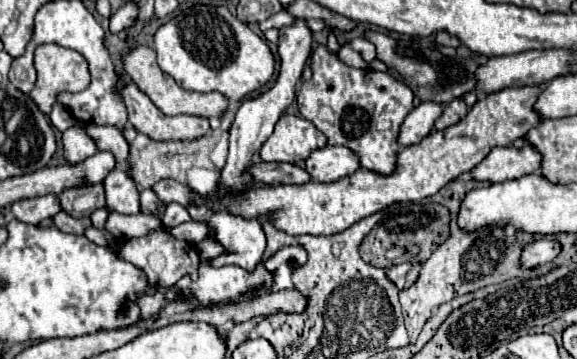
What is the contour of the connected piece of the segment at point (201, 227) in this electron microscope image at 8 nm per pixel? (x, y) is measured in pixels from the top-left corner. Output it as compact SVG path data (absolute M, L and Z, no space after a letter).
M184 222L176 228L164 228L164 230L168 230L178 240L186 240L186 242L194 242L194 244L198 244L210 236L210 226L206 222Z

